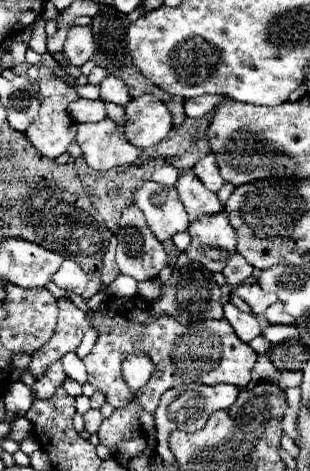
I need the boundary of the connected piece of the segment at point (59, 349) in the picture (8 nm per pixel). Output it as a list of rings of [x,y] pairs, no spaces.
[[[60,298],[58,310],[60,312],[54,336],[48,340],[46,346],[32,354],[30,372],[34,378],[42,378],[42,374],[46,374],[52,362],[60,360],[68,352],[74,352],[82,342],[86,314],[70,298]]]

